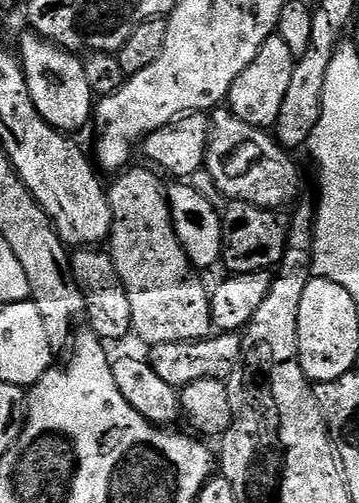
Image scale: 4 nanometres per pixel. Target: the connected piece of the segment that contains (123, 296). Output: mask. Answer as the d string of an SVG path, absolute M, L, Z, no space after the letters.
M103 249L76 250L71 255L71 272L83 294L85 323L87 319L86 326L90 331L97 333L97 337L108 344L132 338L135 330L133 308L129 305L125 285L121 285L121 277L117 277L117 265L113 265L110 254Z

